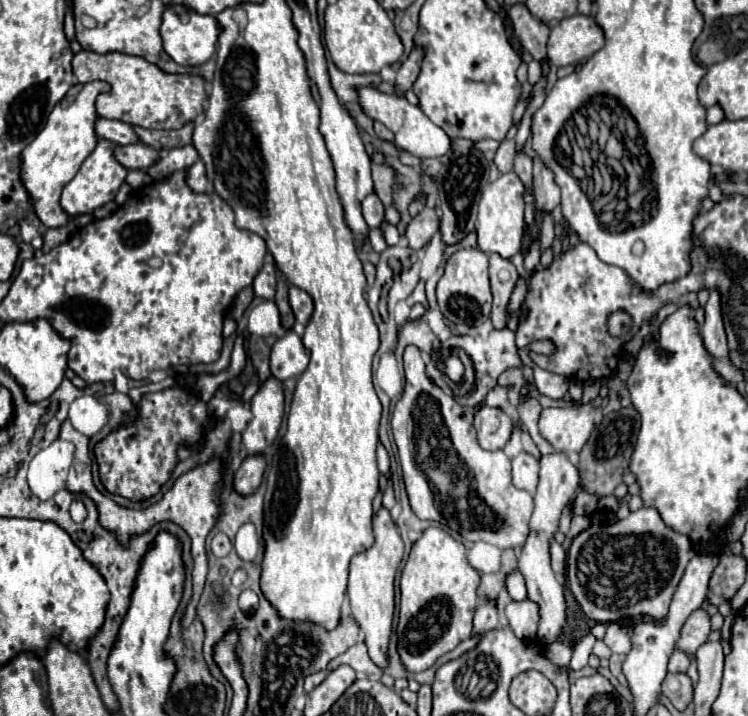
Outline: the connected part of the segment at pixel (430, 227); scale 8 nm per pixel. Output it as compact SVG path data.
M425 207L407 227L407 233L405 237L409 239L409 247L411 249L423 249L431 239L433 235L439 231L439 217L435 213L435 209L429 209Z

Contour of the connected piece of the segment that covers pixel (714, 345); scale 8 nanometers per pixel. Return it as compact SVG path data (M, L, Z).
M717 289L711 291L709 301L705 305L705 323L701 327L701 335L703 335L703 343L707 351L713 357L723 357L729 353L723 317L721 317L721 295Z

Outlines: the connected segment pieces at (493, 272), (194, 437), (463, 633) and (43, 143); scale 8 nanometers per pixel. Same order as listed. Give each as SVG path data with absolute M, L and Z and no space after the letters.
M489 255L489 277L491 277L491 291L493 291L491 321L495 329L505 329L507 315L509 315L507 311L509 299L519 279L519 273L507 259L499 259L499 255Z
M171 387L167 391L143 395L139 403L141 419L107 435L97 447L99 475L107 491L123 495L133 501L143 501L159 491L169 479L177 463L177 447L181 443L197 443L207 423L207 405L183 387Z
M429 527L423 531L423 537L413 543L409 559L401 571L401 607L399 607L399 653L405 667L411 673L419 673L429 669L441 655L453 651L461 641L469 639L473 627L473 613L477 609L477 587L481 575L467 561L467 547L453 539L447 531L439 527Z
M91 81L85 85L73 85L67 95L55 105L45 127L21 153L21 183L33 201L33 209L45 227L63 227L69 223L69 215L59 207L59 195L63 185L67 185L79 171L85 157L95 149L95 97L103 91L109 91L109 85L103 81Z

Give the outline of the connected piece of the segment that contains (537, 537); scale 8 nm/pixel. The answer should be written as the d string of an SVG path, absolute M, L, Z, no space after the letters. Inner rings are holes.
M553 453L553 455L543 455L541 457L541 475L539 475L539 485L533 495L535 501L535 511L531 517L531 533L521 549L519 555L519 571L523 573L527 581L527 591L529 599L537 603L539 607L539 639L545 639L545 643L557 641L565 629L567 623L567 605L565 605L565 595L563 595L563 585L557 581L553 569L551 569L551 541L555 539L555 533L559 531L559 517L563 507L571 501L575 495L575 489L579 485L579 471L573 465L571 457L567 453Z

